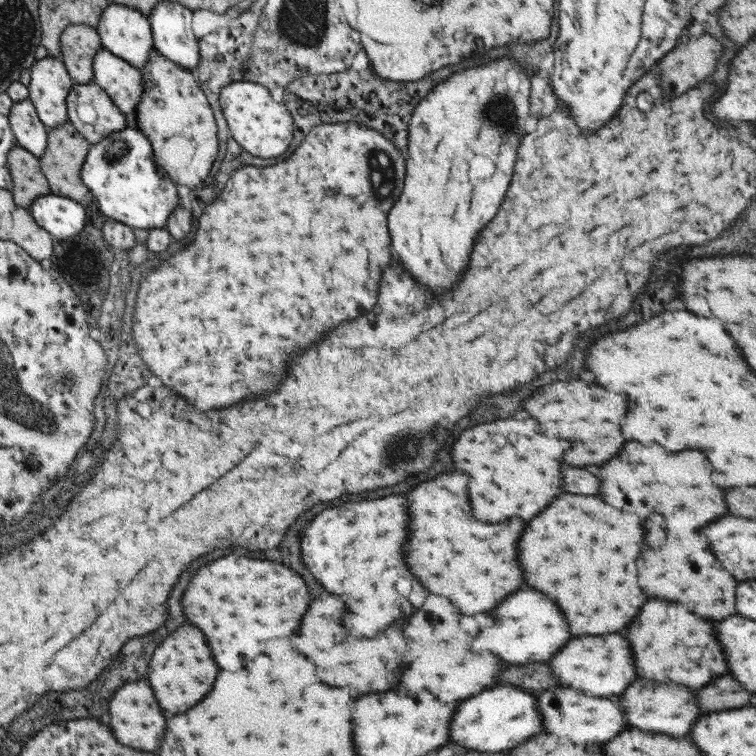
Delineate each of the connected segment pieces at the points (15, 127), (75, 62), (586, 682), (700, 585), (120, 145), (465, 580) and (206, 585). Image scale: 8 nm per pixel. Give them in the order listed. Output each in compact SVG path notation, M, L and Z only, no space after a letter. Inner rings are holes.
M29 98L12 104L9 123L20 147L37 157L44 154L48 146L47 127L38 117L36 107Z
M70 25L62 30L60 59L70 78L78 84L94 82L94 56L102 50L100 35L88 25Z
M606 634L606 636L582 636L565 644L556 656L552 656L546 663L550 665L559 686L572 687L574 690L584 691L592 697L618 697L634 680L636 680L636 666L630 642L620 634Z
M652 514L646 520L646 548L640 556L640 586L648 596L656 596L662 600L676 600L688 606L694 606L694 614L712 620L726 620L728 616L736 616L736 590L739 580L716 560L710 550L710 542L702 532L690 536L670 534L664 526L664 516ZM652 528L652 532L650 532ZM652 544L652 550L650 550Z
M134 125L91 144L80 176L109 220L132 229L164 229L170 212L181 202L176 183L156 163L148 137Z
M442 474L422 482L410 494L410 540L406 556L410 570L438 596L446 596L466 616L494 610L506 596L524 586L518 564L518 542L524 520L514 518L500 524L486 524L474 518L468 500L466 474Z
M232 554L200 568L190 582L182 604L190 622L206 634L218 666L236 672L242 668L242 662L248 664L252 656L264 652L266 640L286 638L296 632L310 600L308 584L288 566Z

